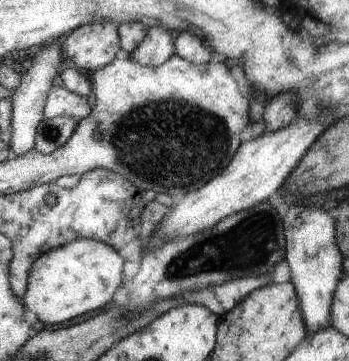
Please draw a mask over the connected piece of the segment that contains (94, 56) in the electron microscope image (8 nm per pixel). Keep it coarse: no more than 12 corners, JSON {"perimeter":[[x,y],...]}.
{"perimeter":[[119,26],[80,27],[64,60],[88,73],[123,55]]}

